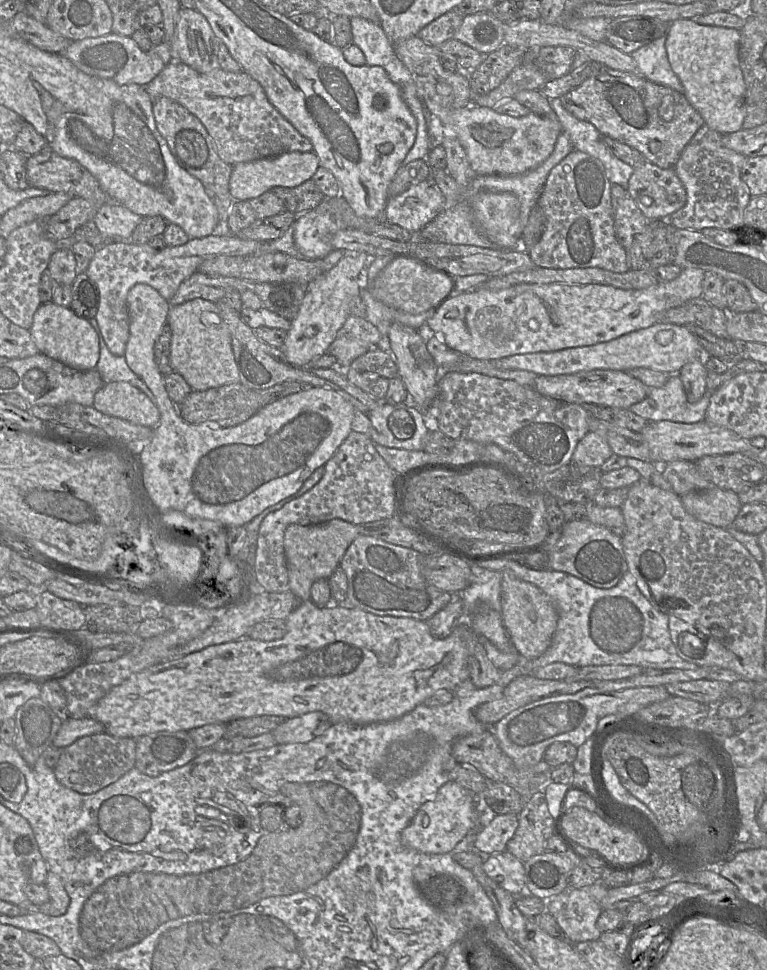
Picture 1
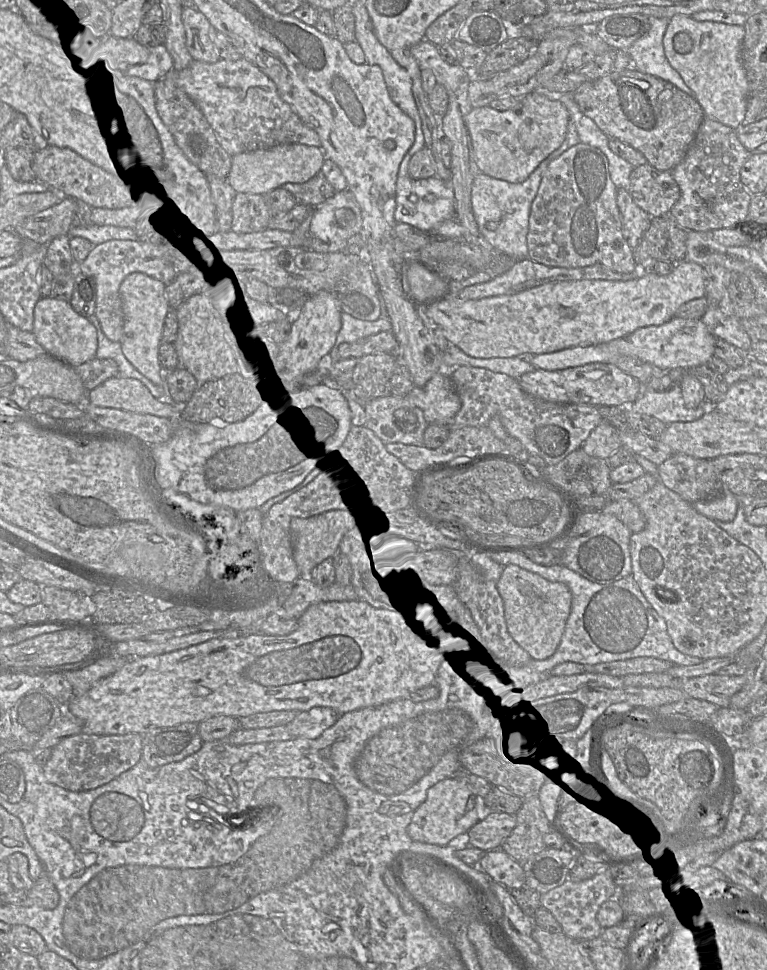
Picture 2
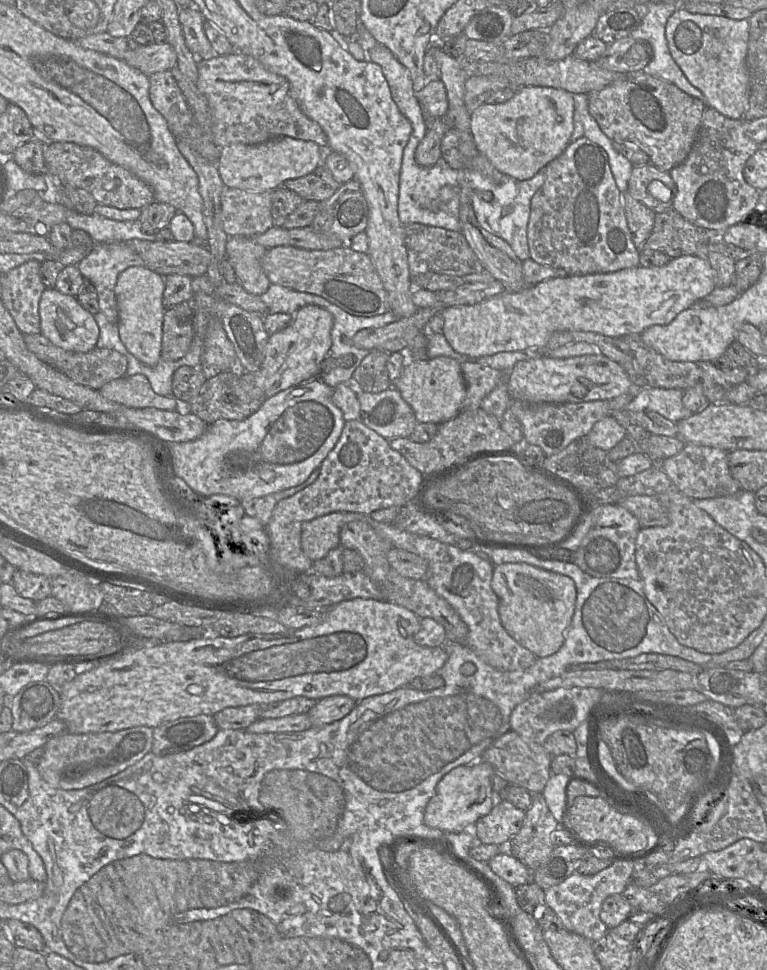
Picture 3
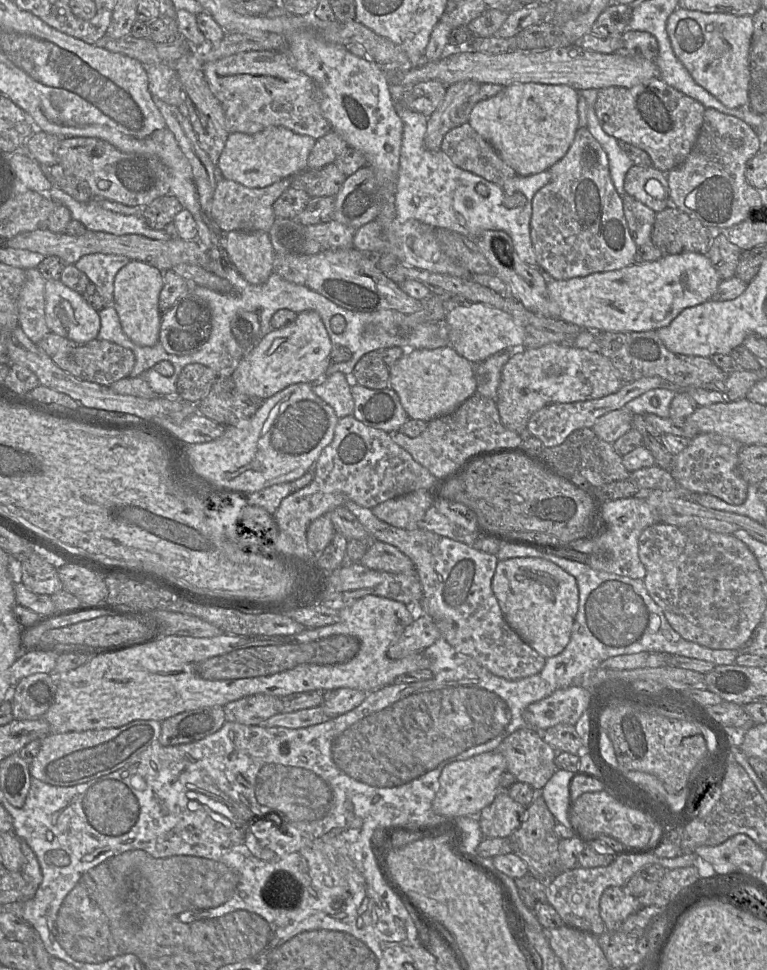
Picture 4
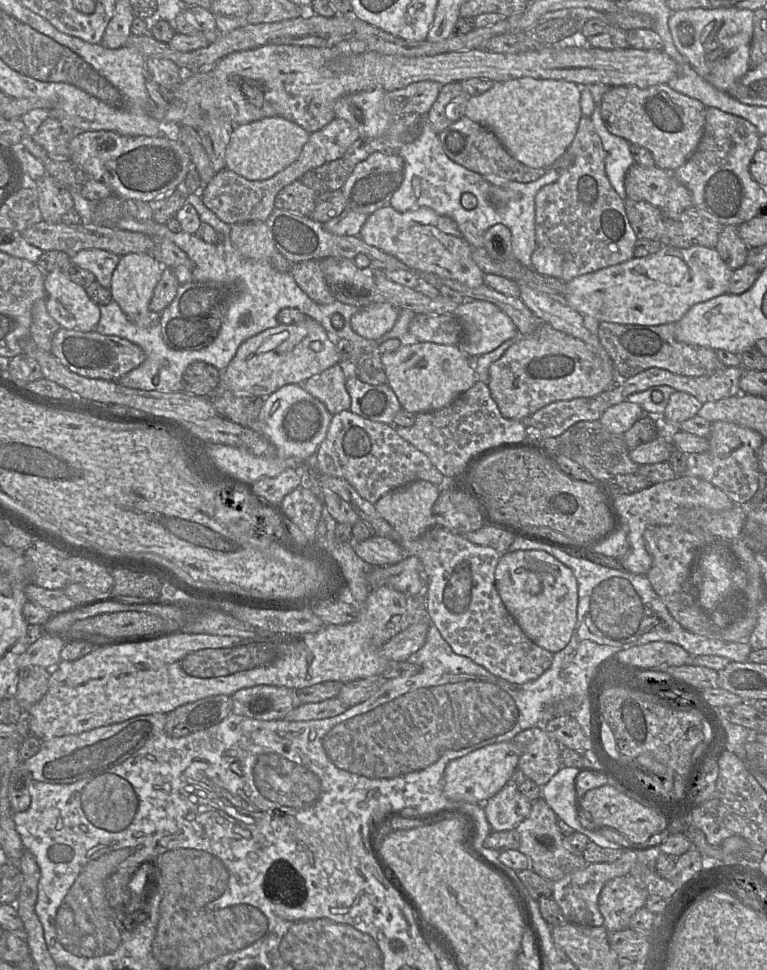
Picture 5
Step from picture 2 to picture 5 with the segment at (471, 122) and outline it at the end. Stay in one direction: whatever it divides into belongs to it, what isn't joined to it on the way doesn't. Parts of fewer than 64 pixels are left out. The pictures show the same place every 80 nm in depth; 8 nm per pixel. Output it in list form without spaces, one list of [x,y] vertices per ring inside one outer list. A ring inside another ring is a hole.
[[[524,77],[496,82],[491,89],[471,96],[466,115],[491,130],[508,153],[533,169],[548,168],[571,145],[582,117],[582,87],[564,80]]]

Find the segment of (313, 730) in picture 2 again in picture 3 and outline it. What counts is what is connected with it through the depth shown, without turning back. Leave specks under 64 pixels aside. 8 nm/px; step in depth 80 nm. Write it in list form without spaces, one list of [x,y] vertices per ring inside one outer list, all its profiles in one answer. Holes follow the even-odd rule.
[[[346,695],[324,697],[307,712],[313,726],[320,727],[344,718],[356,706],[357,701]]]

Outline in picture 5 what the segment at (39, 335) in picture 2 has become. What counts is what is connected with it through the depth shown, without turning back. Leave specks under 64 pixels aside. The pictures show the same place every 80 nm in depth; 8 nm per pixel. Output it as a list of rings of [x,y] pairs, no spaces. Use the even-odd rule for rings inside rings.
[[[62,270],[46,274],[44,287],[47,311],[61,327],[95,330],[101,316],[100,305],[89,298],[85,288],[71,281]]]

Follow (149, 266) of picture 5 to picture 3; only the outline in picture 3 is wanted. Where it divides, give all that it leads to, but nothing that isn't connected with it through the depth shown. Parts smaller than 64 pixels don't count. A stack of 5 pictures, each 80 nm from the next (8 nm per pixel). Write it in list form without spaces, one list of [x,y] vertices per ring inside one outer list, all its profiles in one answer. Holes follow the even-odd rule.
[[[133,266],[122,271],[115,285],[120,339],[138,360],[155,366],[161,358],[162,326],[165,307],[164,277],[146,266]]]

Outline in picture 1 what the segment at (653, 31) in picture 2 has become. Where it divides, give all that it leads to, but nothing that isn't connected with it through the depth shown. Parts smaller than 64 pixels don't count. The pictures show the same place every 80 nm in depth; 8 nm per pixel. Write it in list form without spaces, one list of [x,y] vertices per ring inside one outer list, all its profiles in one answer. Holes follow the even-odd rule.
[[[665,36],[657,38],[633,51],[630,55],[641,76],[683,94],[683,85],[671,69],[668,61],[665,39]]]

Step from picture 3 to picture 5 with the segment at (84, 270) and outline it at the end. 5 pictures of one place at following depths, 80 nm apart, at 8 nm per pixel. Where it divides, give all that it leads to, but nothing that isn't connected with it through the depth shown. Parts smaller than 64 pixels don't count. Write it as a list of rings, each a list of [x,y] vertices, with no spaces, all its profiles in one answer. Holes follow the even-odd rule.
[[[85,249],[70,257],[70,262],[90,271],[103,287],[110,289],[112,275],[117,267],[119,255],[101,250]]]

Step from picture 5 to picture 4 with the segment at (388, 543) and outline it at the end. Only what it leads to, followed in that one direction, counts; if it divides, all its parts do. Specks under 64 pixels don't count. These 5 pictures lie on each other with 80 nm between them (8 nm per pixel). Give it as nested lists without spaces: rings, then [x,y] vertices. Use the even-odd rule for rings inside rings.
[[[372,541],[360,563],[373,569],[390,573],[415,574],[412,560],[397,547],[382,541]]]

